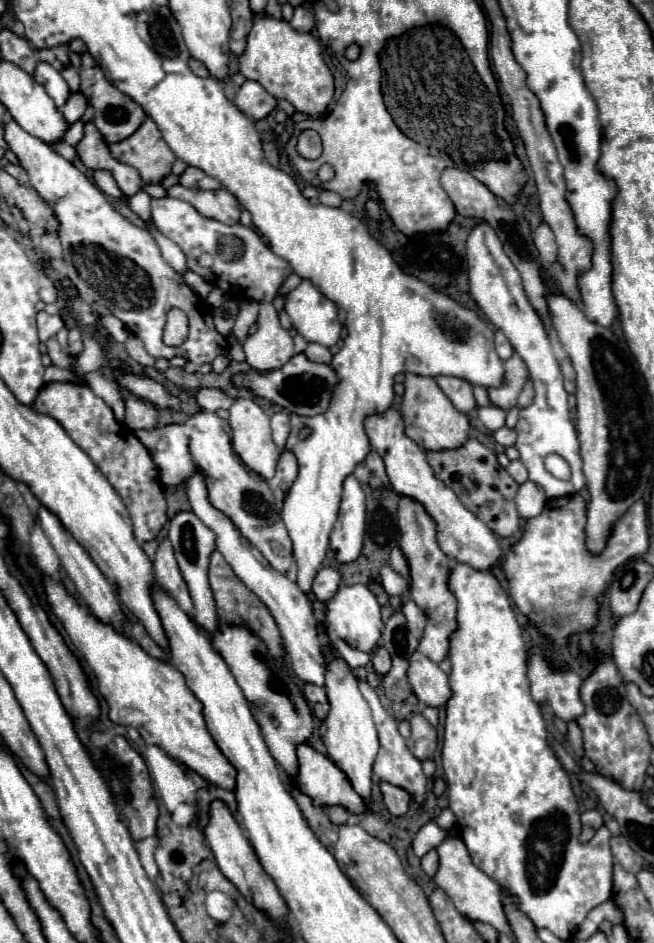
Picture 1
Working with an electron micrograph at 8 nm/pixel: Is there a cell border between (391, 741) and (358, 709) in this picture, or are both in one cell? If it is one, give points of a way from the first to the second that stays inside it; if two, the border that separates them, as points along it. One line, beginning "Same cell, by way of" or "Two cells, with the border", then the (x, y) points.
Two cells, with the border (357, 679), (358, 688), (366, 702), (370, 705), (373, 721), (379, 736), (379, 752), (373, 763), (373, 775), (375, 778)

